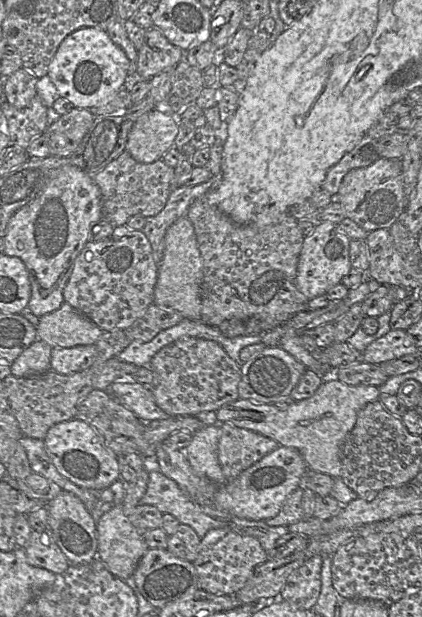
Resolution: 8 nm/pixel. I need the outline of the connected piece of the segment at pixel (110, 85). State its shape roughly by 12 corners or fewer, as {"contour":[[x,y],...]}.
{"contour":[[106,30],[66,36],[48,67],[81,109],[124,88],[130,60]]}

